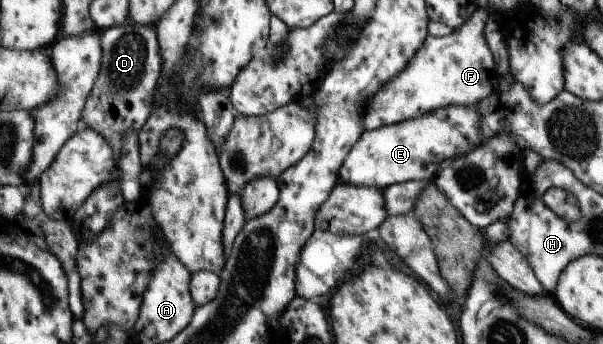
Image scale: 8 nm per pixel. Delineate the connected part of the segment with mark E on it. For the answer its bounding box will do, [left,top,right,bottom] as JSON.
[337,104,481,189]

